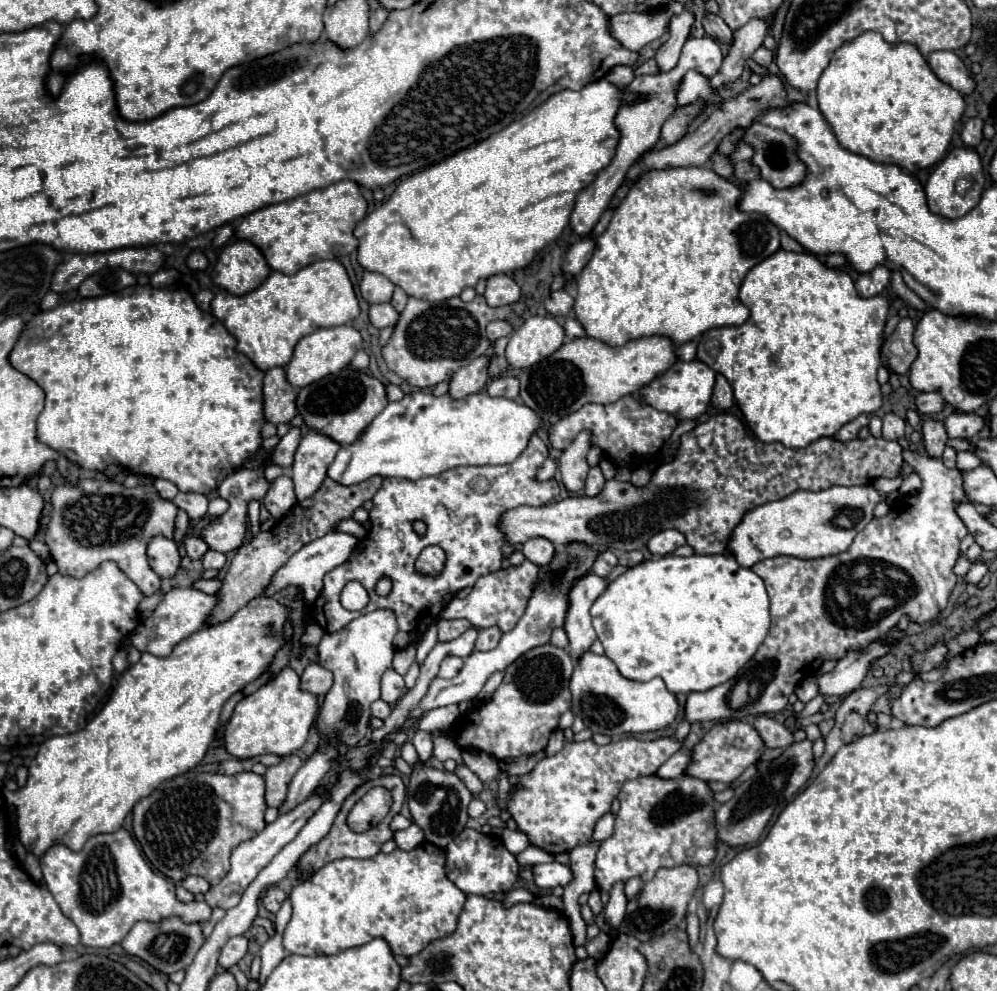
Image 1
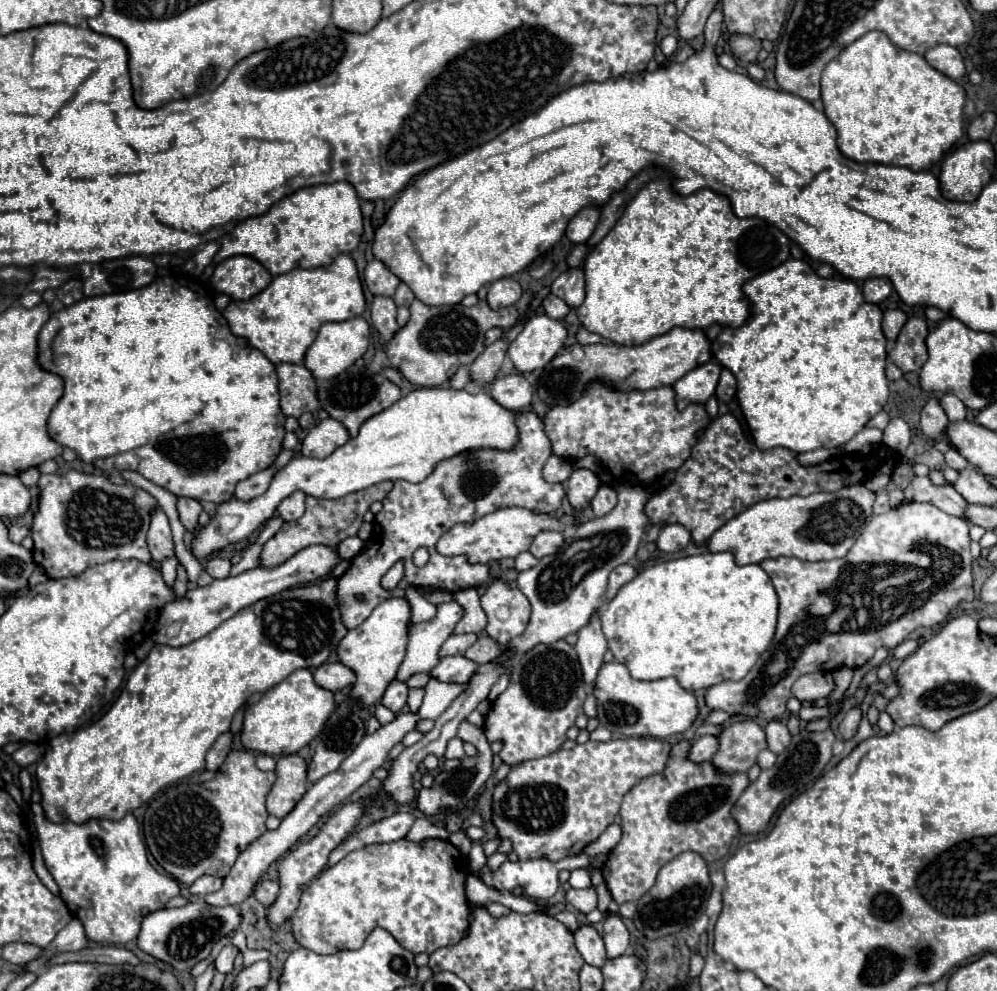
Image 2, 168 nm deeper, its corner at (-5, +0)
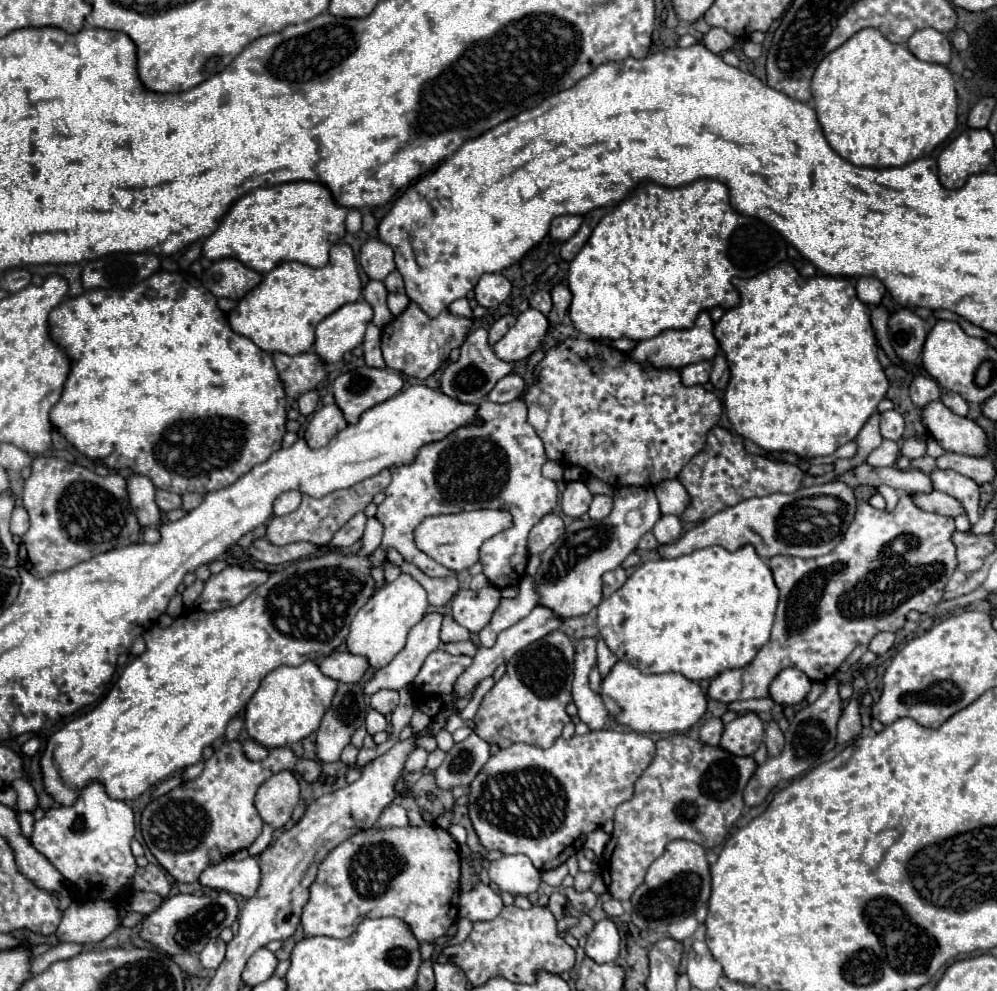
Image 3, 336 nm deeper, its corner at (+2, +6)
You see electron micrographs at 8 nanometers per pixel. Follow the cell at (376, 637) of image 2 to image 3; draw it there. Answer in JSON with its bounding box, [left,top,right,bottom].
[346,573,428,667]

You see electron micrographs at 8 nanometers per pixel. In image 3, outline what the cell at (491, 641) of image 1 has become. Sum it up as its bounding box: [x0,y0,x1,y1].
[442,641,476,657]

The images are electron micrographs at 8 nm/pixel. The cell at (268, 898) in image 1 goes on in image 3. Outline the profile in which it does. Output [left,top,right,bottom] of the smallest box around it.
[200,857,260,897]

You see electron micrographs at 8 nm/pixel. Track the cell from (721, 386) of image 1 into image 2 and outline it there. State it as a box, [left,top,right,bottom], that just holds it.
[715,369,737,403]

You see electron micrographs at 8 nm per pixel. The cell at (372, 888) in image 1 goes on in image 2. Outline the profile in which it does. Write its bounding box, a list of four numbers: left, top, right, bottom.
[291,839,469,955]

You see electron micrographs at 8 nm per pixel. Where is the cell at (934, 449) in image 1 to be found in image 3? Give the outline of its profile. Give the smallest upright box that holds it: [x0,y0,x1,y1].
[910,375,940,407]

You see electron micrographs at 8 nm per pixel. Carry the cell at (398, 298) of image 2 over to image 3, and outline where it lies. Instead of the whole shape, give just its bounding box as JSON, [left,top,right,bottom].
[384,271,404,293]

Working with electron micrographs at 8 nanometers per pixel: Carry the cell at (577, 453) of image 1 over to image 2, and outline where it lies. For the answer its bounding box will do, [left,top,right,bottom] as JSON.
[567,469,601,511]

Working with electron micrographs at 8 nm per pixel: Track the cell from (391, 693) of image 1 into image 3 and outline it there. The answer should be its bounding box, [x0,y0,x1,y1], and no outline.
[370,691,398,715]

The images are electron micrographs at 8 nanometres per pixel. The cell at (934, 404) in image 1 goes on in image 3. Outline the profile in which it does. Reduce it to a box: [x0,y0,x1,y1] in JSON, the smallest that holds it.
[940,393,968,417]

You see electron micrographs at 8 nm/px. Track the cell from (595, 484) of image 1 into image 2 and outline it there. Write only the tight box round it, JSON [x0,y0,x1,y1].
[591,485,617,517]

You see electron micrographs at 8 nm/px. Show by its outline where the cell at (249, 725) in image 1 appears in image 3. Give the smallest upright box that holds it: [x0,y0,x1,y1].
[244,661,338,747]

